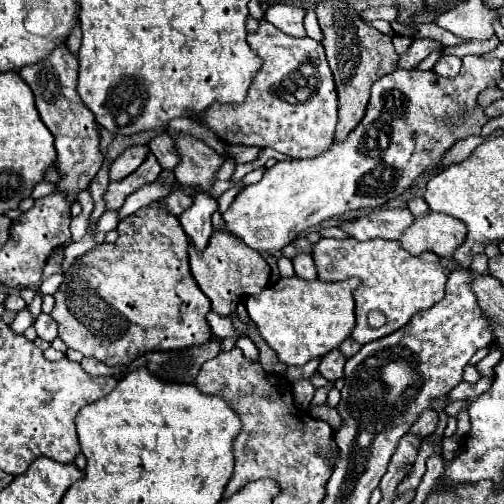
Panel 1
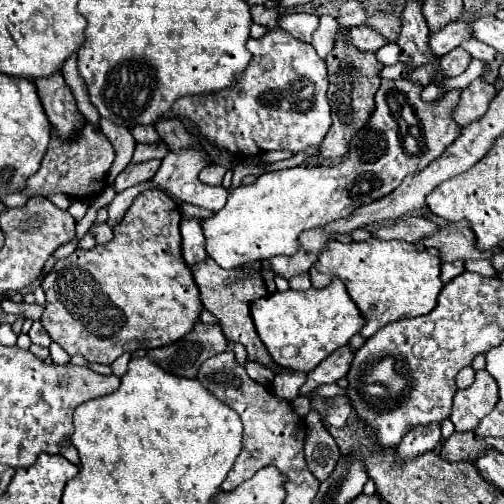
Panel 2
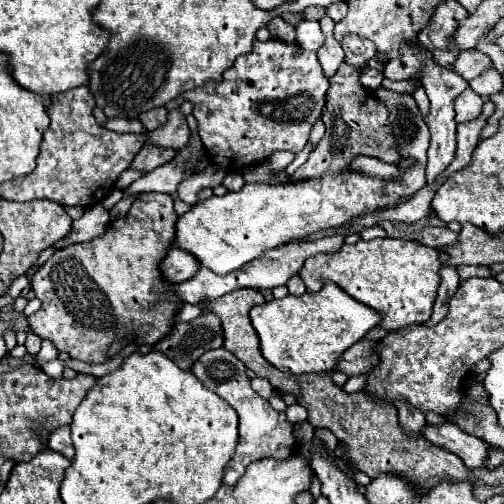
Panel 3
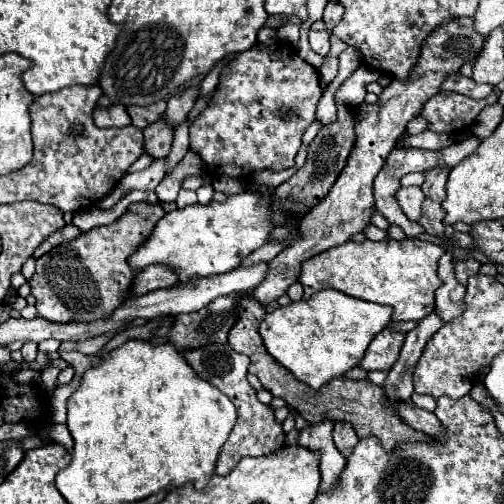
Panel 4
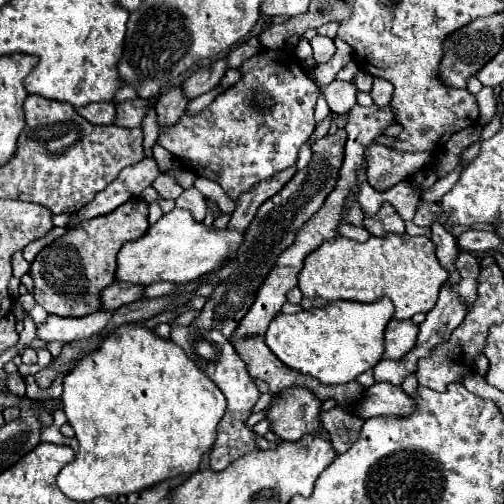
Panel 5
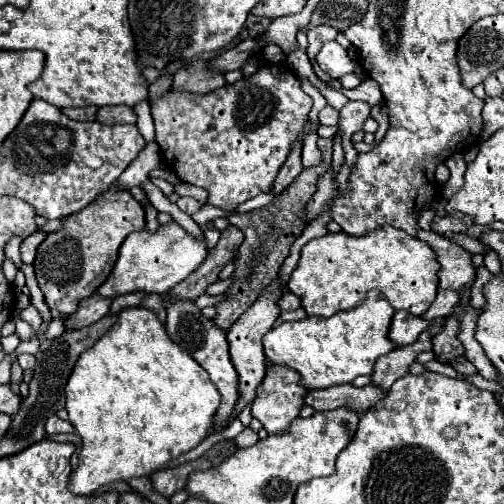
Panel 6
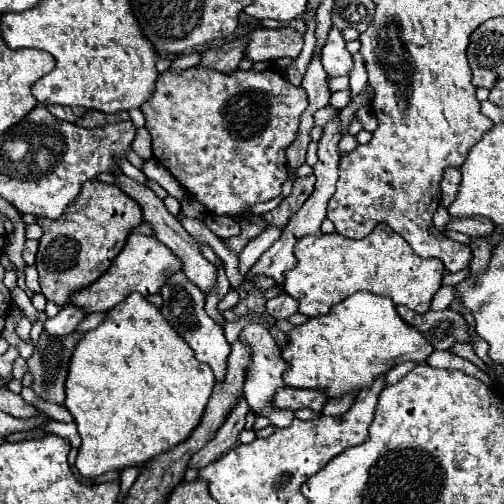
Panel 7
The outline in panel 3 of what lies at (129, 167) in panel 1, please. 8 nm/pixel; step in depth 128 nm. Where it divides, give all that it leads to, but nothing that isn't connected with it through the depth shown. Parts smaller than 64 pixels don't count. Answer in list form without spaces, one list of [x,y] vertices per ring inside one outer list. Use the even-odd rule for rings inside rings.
[[[172,110],[168,114],[168,124],[164,128],[158,128],[154,132],[146,134],[146,146],[158,146],[158,148],[172,148],[180,150],[190,136],[190,128],[186,124],[186,118],[180,114],[180,110]]]

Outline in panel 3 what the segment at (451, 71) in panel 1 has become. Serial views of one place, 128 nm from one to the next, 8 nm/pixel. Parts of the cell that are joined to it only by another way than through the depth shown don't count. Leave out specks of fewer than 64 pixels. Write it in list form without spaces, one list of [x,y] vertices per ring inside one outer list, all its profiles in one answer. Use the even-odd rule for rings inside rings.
[[[464,50],[456,56],[454,72],[460,74],[464,80],[472,80],[478,74],[482,74],[486,68],[490,68],[490,58],[478,50]]]

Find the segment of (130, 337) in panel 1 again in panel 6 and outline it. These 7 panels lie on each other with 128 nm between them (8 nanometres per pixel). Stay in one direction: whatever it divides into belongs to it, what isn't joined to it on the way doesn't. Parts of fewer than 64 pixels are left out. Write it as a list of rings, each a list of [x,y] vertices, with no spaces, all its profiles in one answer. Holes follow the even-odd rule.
[[[108,190],[100,200],[94,200],[92,206],[84,212],[76,212],[64,220],[64,228],[52,232],[40,246],[34,260],[38,286],[44,294],[44,300],[50,310],[58,310],[64,316],[70,316],[78,310],[80,300],[92,296],[110,276],[118,248],[124,238],[132,232],[146,228],[144,206],[132,198],[130,192]]]

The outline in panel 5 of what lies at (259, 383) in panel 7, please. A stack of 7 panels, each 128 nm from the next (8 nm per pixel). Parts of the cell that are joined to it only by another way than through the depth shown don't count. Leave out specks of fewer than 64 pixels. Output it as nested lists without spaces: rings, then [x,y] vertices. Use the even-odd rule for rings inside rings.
[[[290,388],[288,392],[282,392],[280,396],[276,396],[272,400],[268,418],[272,420],[272,430],[282,440],[296,442],[304,434],[318,434],[320,432],[320,428],[322,428],[320,414],[322,414],[322,404],[320,404],[320,400],[316,400],[316,396],[312,396],[312,392],[308,392],[306,388]]]

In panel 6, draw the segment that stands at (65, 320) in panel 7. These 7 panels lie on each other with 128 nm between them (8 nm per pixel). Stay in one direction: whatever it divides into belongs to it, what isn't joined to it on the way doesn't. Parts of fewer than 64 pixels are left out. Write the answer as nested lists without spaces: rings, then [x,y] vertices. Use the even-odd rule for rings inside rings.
[[[92,294],[88,300],[80,302],[80,308],[72,316],[68,316],[68,320],[72,320],[72,324],[76,324],[76,328],[90,326],[110,312],[112,300],[114,298],[104,298],[100,294]]]

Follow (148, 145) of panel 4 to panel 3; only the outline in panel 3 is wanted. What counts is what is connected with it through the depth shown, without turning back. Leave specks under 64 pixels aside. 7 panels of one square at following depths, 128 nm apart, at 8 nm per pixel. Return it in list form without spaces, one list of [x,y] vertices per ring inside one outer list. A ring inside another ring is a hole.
[[[144,146],[144,148],[136,154],[136,158],[132,160],[130,170],[138,170],[138,172],[142,172],[142,174],[148,174],[148,172],[152,172],[154,168],[170,162],[170,160],[172,160],[172,154],[174,154],[174,152],[168,150],[168,148]]]

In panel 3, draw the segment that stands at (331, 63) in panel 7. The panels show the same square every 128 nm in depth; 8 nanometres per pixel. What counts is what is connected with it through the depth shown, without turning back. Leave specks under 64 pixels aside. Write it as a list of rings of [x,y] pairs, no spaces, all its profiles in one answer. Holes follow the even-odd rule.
[[[302,20],[296,24],[296,44],[300,44],[304,50],[318,52],[322,42],[324,42],[324,36],[318,20]]]

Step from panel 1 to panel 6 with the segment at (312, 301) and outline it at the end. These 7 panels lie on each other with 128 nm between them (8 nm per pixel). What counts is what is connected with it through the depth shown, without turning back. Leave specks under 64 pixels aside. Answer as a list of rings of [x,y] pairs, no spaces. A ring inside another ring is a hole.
[[[370,292],[364,304],[336,312],[330,318],[308,316],[296,322],[282,322],[264,336],[264,352],[270,362],[296,370],[302,376],[300,384],[308,390],[350,384],[360,374],[372,374],[376,360],[394,350],[388,340],[392,316],[394,308],[388,300],[378,292]]]

